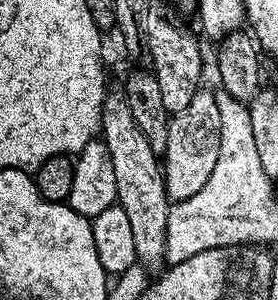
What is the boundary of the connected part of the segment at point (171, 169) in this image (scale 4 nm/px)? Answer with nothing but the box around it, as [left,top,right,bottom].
[164,87,221,202]

